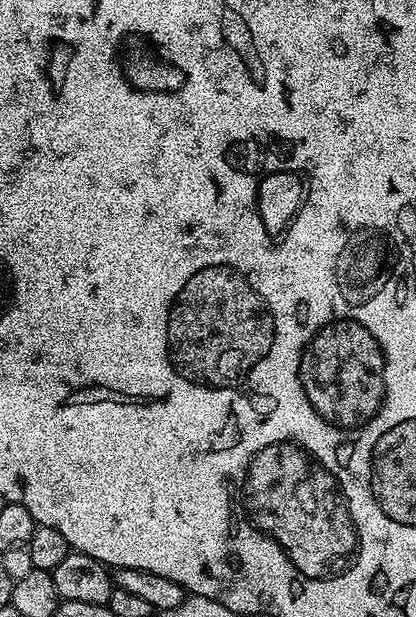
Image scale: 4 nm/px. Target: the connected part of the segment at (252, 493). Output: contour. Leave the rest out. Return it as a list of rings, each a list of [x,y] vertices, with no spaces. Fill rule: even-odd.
[[[268,440],[268,444],[260,444],[260,448],[256,448],[248,460],[244,460],[244,472],[240,472],[240,476],[228,476],[228,480],[224,480],[224,488],[228,488],[228,508],[232,508],[232,520],[236,520],[236,524],[244,524],[248,532],[255,530],[256,536],[262,536],[264,540],[278,542],[280,556],[284,556],[288,564],[294,565],[292,572],[296,572],[296,580],[332,584],[332,580],[344,580],[344,576],[356,568],[356,560],[360,560],[360,540],[354,534],[356,516],[352,516],[352,504],[348,504],[348,492],[344,492],[344,480],[340,480],[340,476],[336,476],[336,472],[332,472],[332,468],[328,468],[328,464],[324,464],[324,460],[320,460],[320,456],[308,448],[308,444],[300,444],[300,440]]]

